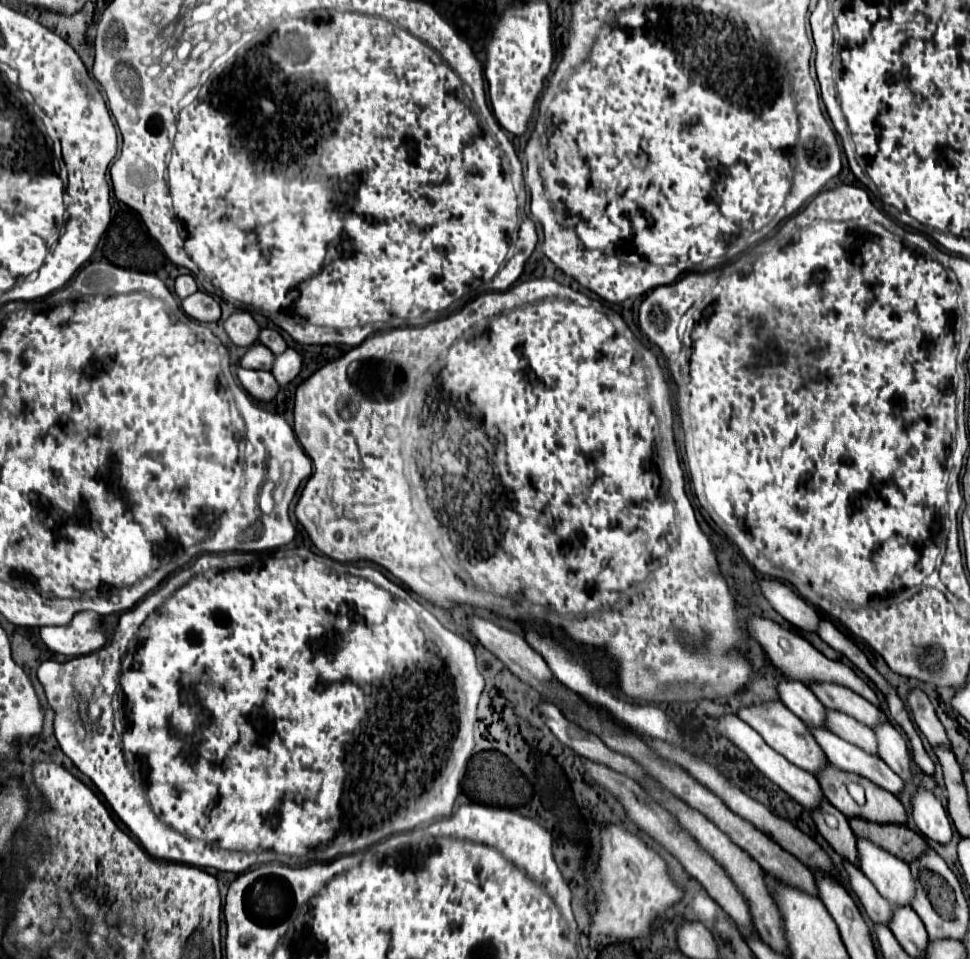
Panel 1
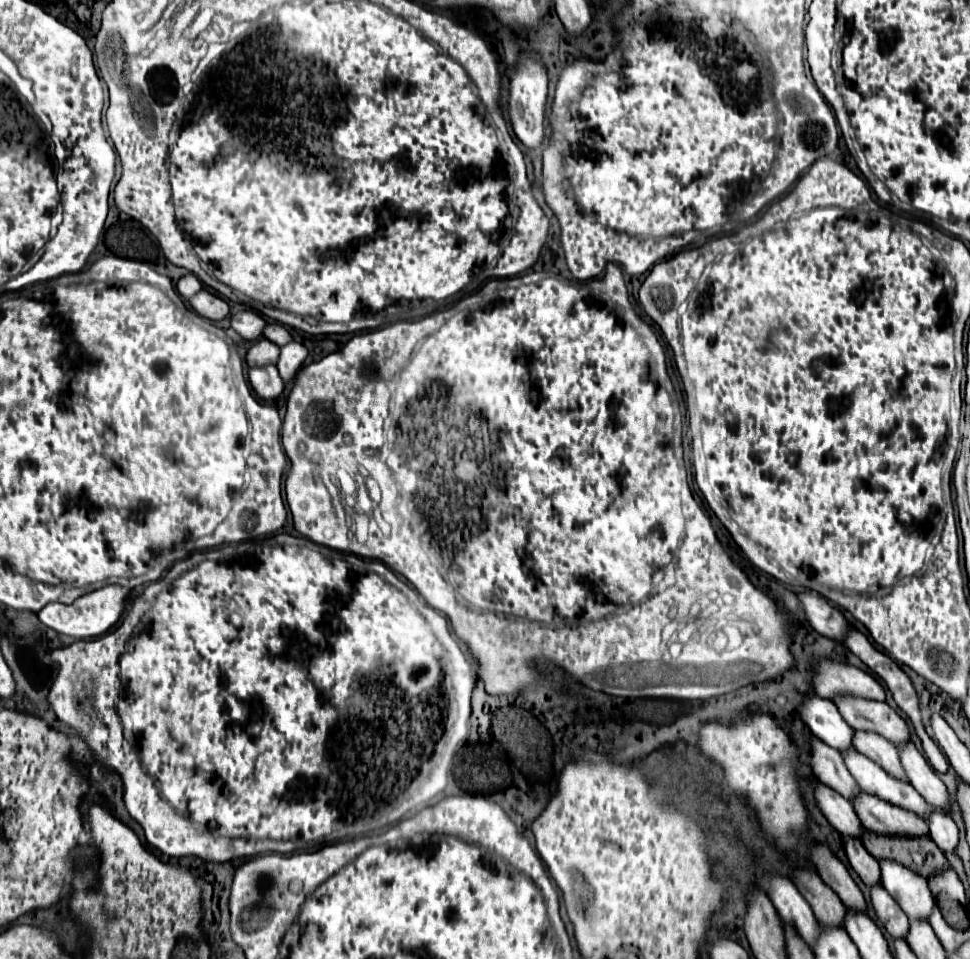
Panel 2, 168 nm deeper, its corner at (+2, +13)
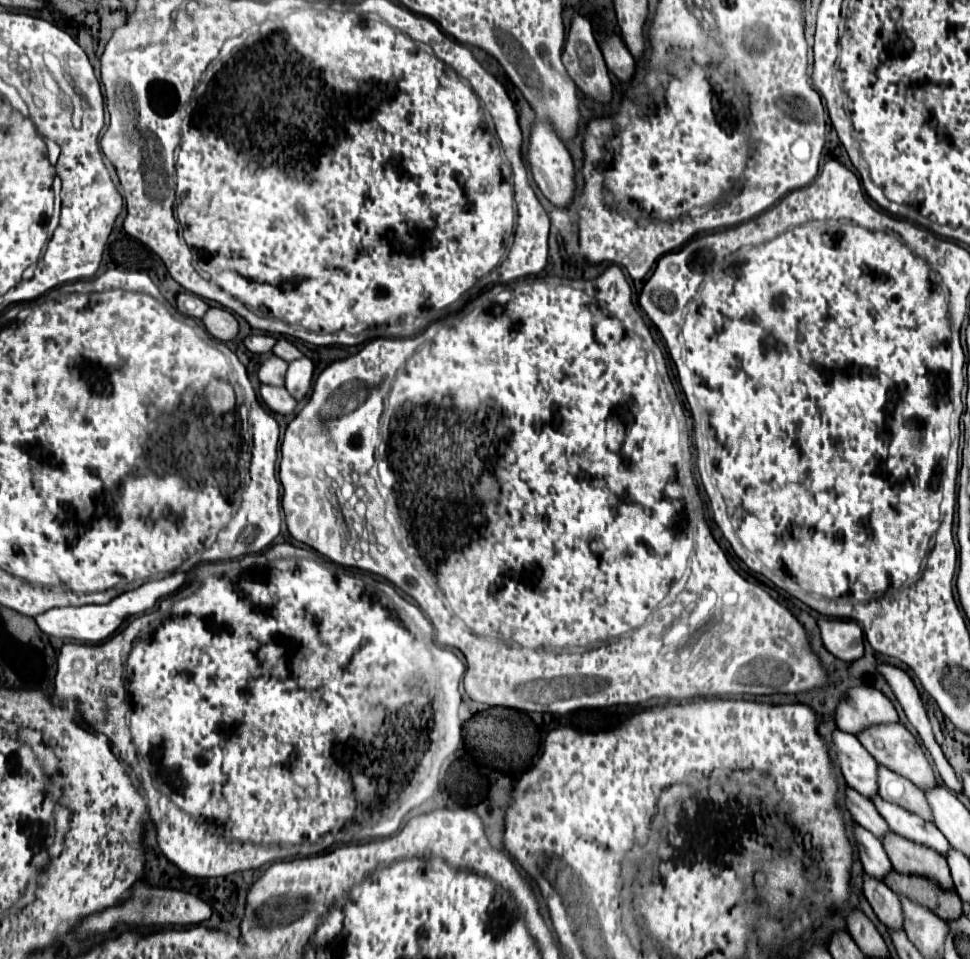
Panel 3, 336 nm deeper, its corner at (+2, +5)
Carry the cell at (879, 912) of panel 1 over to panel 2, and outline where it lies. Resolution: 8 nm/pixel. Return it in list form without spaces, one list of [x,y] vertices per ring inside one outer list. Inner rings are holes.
[[[871,887],[871,903],[877,911],[877,917],[889,931],[893,939],[905,939],[909,933],[909,919],[901,911],[901,907],[893,901],[893,897],[881,887]]]

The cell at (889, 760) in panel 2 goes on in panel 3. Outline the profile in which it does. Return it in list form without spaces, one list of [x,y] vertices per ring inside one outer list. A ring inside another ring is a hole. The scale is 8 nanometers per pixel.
[[[879,765],[877,775],[879,775],[877,783],[879,783],[881,797],[909,809],[911,813],[917,813],[917,815],[933,821],[933,817],[929,813],[929,805],[925,801],[925,795],[917,785],[913,785],[909,779],[901,777],[899,773],[887,769],[885,765]]]

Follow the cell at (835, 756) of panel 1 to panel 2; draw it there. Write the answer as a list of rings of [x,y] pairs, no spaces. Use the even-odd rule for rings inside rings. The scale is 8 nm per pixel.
[[[857,749],[845,751],[843,759],[845,759],[849,773],[859,783],[861,791],[873,793],[875,797],[885,797],[885,801],[893,801],[893,805],[901,805],[901,809],[911,809],[911,813],[917,813],[921,815],[921,819],[929,821],[931,807],[913,789],[913,785],[893,779]]]

